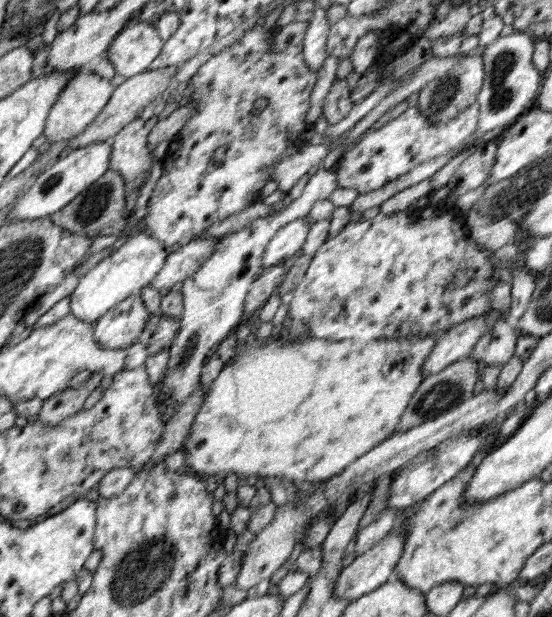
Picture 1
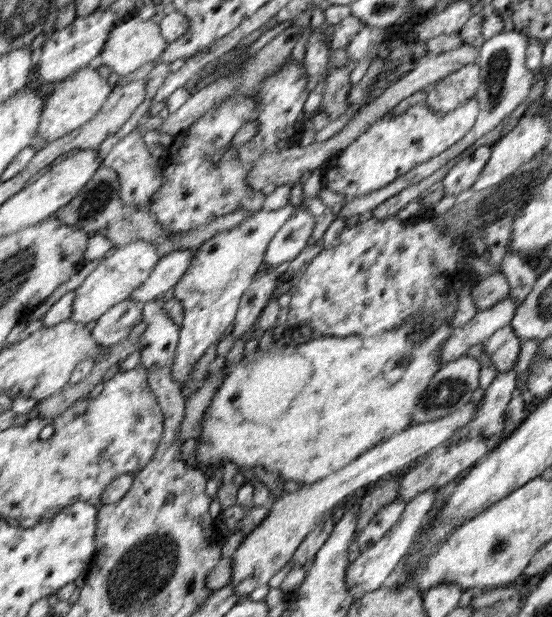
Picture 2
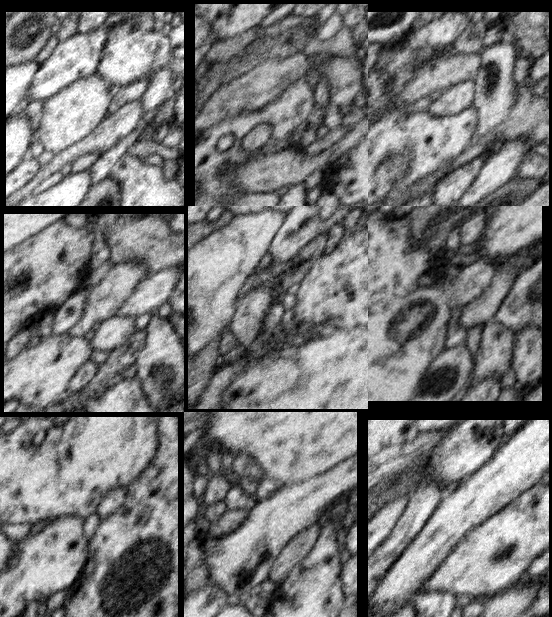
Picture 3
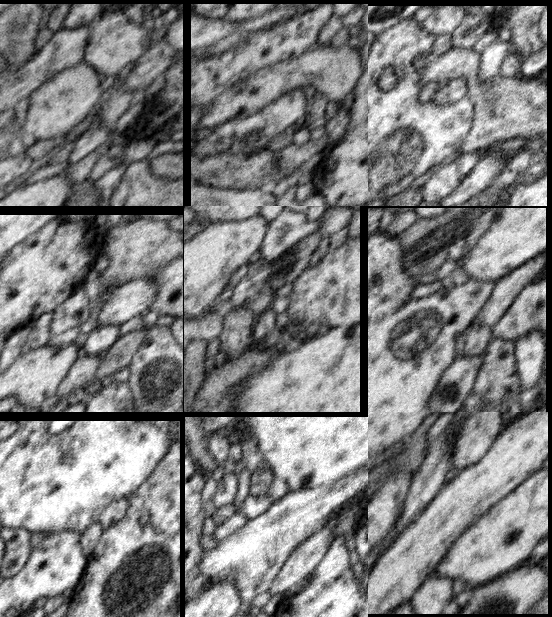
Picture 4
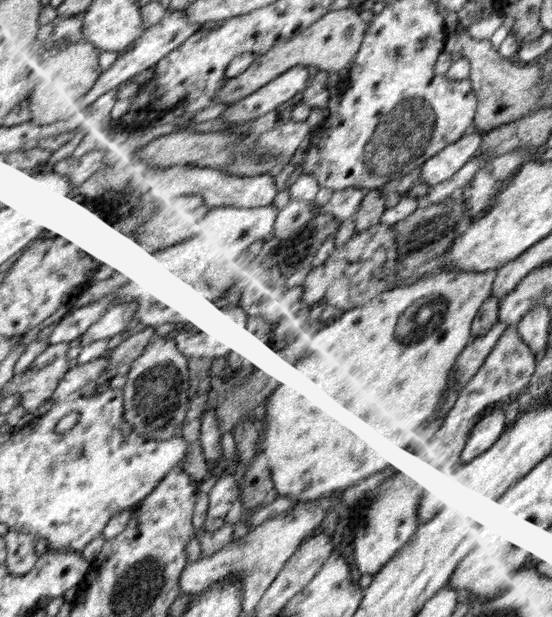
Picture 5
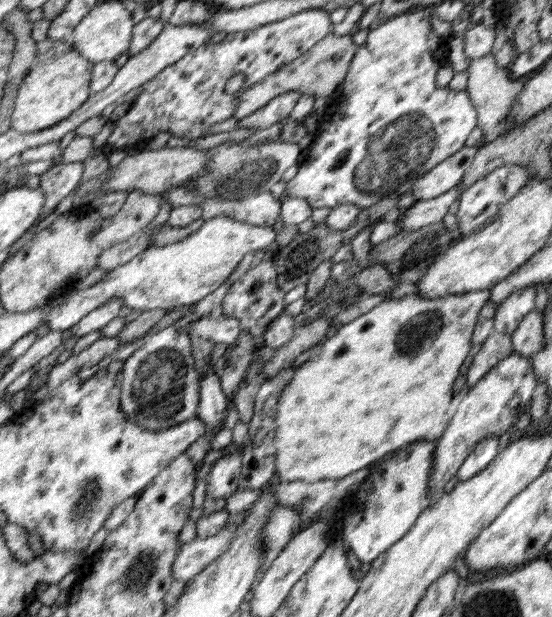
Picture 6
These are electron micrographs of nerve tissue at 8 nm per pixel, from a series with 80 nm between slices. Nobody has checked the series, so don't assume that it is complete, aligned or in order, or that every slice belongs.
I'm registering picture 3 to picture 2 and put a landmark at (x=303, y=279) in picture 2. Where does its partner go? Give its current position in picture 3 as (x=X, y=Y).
(x=306, y=276)

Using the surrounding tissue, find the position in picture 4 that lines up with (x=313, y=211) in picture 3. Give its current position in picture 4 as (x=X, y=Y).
(x=301, y=214)

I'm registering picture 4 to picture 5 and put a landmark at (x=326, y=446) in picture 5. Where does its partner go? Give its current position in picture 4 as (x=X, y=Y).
(x=325, y=440)

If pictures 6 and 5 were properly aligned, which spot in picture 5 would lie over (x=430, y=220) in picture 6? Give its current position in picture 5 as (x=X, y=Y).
(x=431, y=206)

